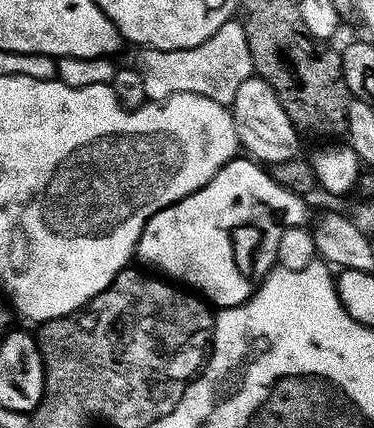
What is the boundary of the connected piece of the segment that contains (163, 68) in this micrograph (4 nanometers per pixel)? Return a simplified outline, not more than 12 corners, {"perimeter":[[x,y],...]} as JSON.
{"perimeter":[[229,20],[187,50],[141,48],[146,101],[199,94],[226,106],[254,75]]}

